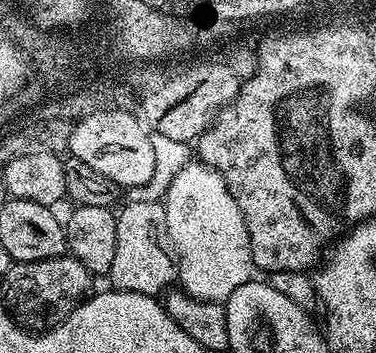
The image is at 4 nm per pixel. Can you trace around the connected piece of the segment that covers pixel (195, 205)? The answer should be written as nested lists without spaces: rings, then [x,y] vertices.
[[[198,159],[188,160],[181,171],[173,179],[167,189],[165,198],[165,219],[169,227],[171,244],[175,246],[175,258],[179,261],[179,280],[182,292],[188,293],[198,301],[226,302],[237,287],[252,280],[256,272],[249,243],[249,231],[245,227],[245,219],[241,215],[241,207],[237,207],[237,199],[229,191],[222,175],[216,169],[210,169]]]

